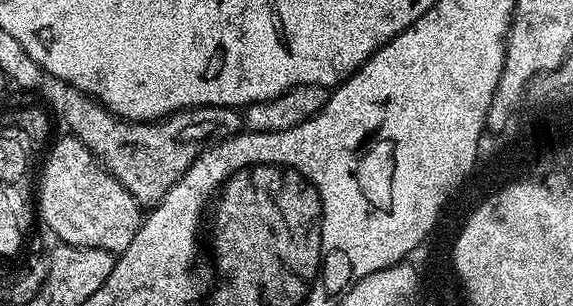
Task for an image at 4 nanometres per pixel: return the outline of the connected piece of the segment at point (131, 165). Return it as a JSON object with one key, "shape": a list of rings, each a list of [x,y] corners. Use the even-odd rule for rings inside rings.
{"shape":[[[67,87],[66,97],[62,100],[62,120],[66,123],[65,131],[76,137],[98,159],[98,163],[106,168],[132,194],[134,201],[143,209],[149,210],[160,203],[168,190],[181,176],[190,169],[190,164],[196,162],[200,153],[205,152],[208,145],[215,138],[236,136],[243,131],[242,116],[237,108],[224,106],[200,106],[199,108],[184,108],[181,112],[174,112],[171,116],[164,116],[161,120],[135,122],[124,120],[114,112],[110,112],[92,96],[78,89]]]}

